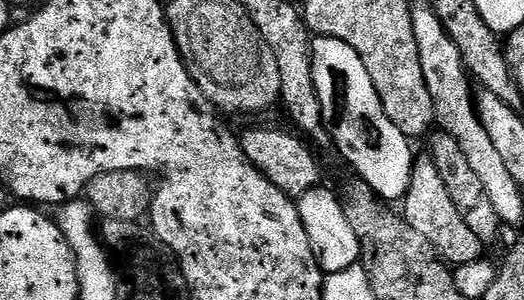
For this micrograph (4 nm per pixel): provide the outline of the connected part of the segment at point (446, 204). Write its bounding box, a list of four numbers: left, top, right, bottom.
[401,156,484,267]

